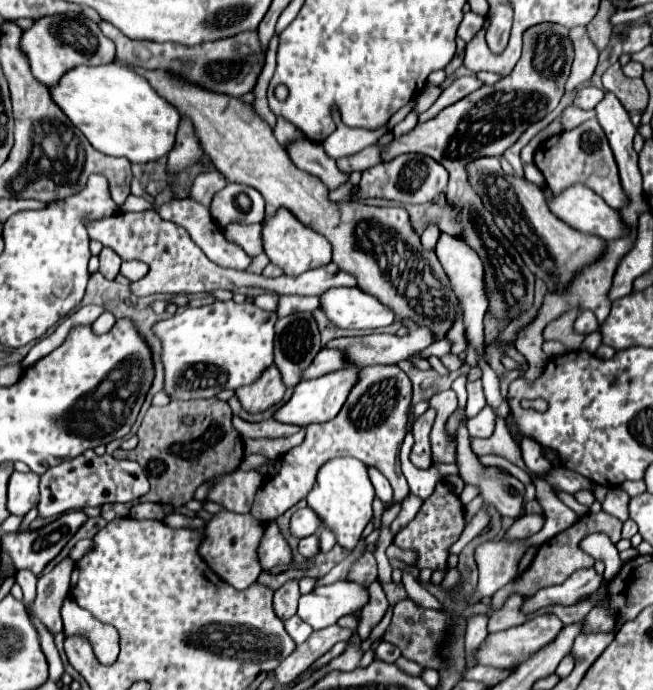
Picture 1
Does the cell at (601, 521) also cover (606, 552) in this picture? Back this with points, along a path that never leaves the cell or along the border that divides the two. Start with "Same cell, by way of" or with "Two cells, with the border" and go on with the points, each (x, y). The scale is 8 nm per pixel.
Two cells, with the border (595, 560), (587, 553), (584, 553), (579, 546), (580, 541), (584, 537), (590, 536), (595, 532), (602, 532), (609, 535), (616, 544)

